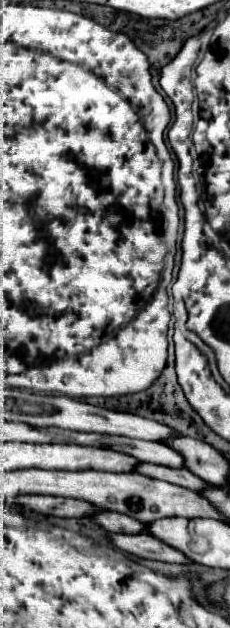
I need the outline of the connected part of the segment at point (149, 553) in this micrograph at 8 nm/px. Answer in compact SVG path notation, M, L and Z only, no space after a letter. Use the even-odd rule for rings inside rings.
M111 533L113 543L121 549L127 551L135 557L141 559L155 559L155 561L167 561L167 563L183 563L189 565L193 563L191 559L187 559L181 551L177 551L175 547L151 537L149 533L139 533L139 535L119 535L119 533Z

